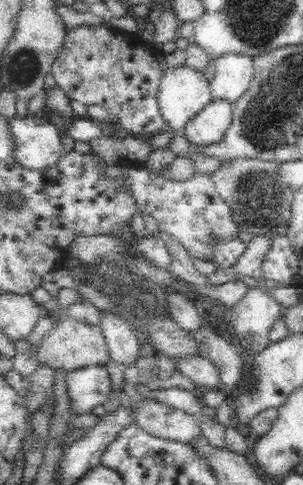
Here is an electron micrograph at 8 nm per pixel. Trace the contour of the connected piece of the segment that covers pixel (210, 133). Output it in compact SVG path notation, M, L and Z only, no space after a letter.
M213 99L185 127L183 138L198 147L220 143L233 121L233 108L227 101Z

